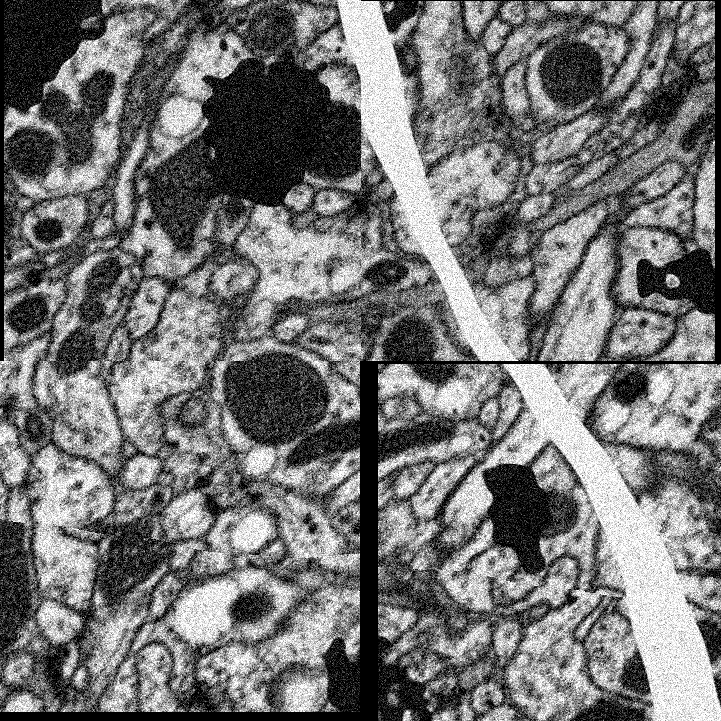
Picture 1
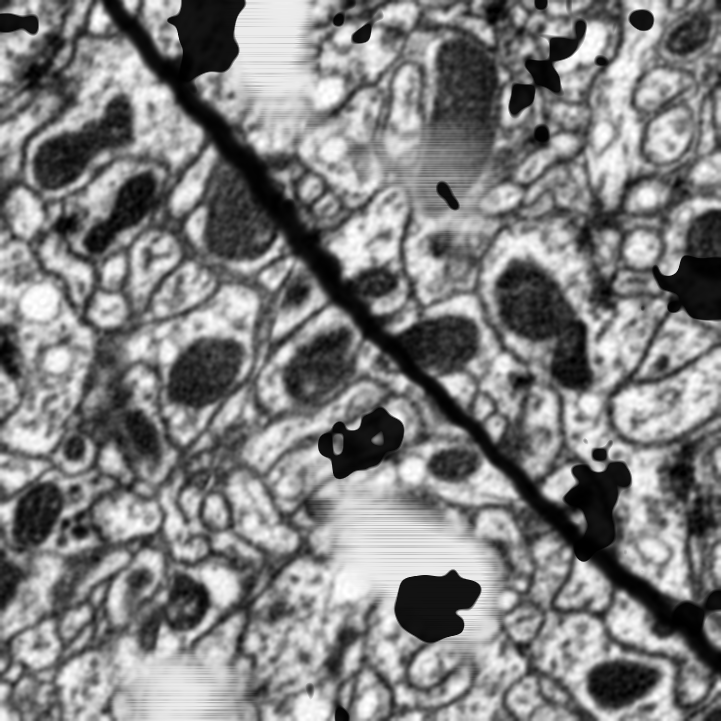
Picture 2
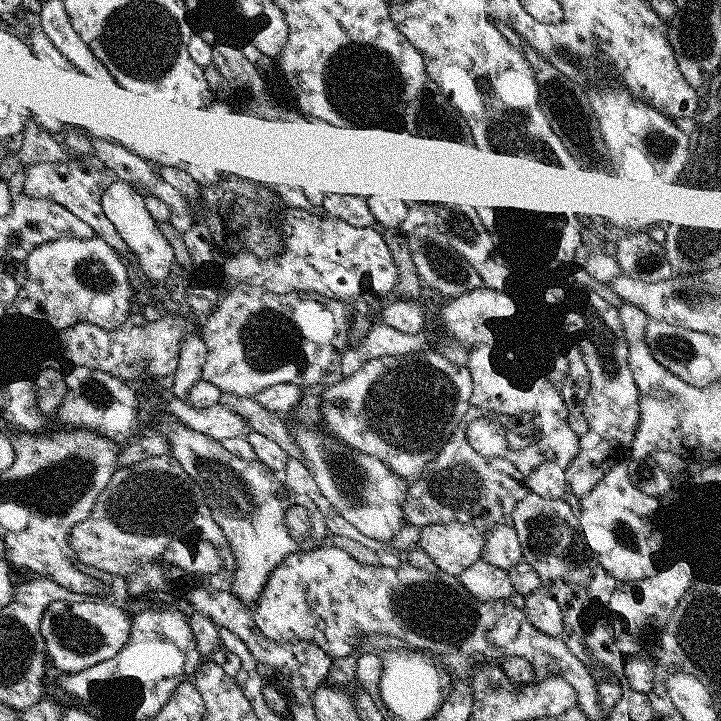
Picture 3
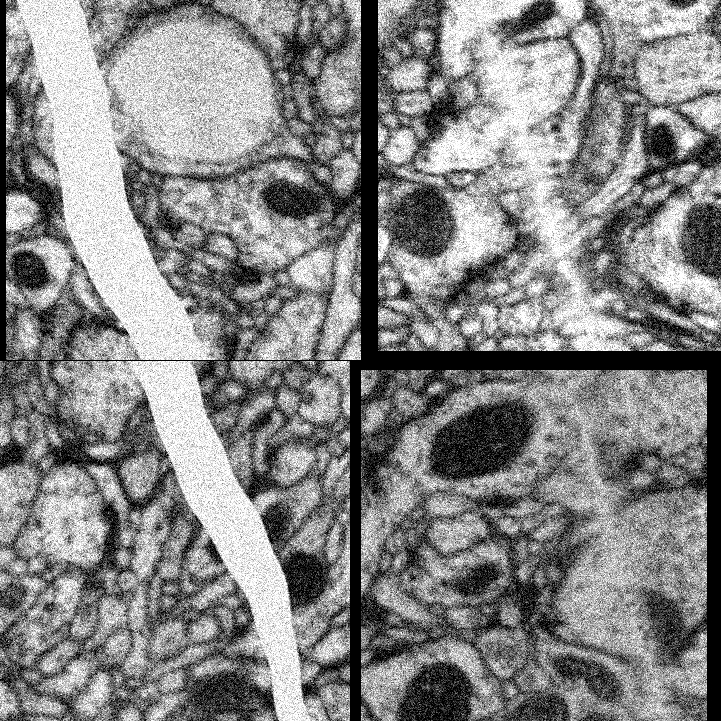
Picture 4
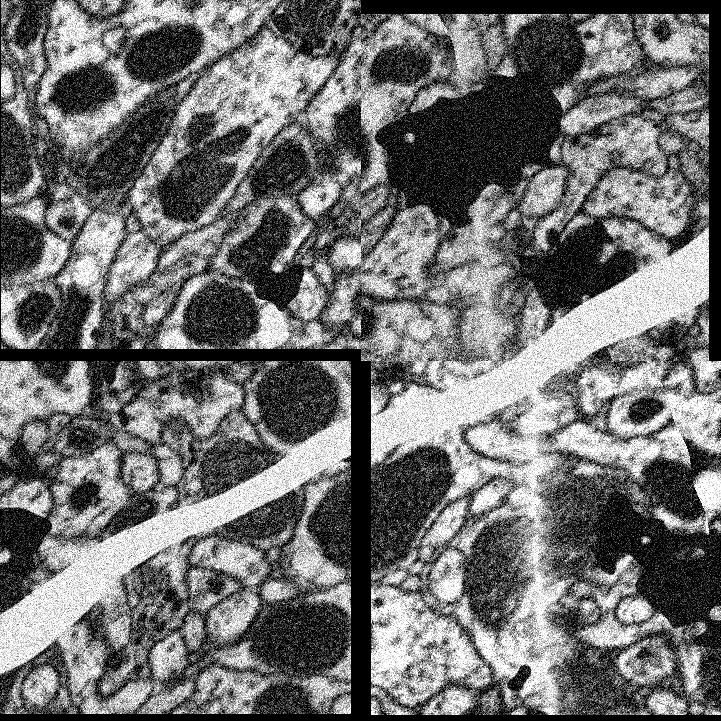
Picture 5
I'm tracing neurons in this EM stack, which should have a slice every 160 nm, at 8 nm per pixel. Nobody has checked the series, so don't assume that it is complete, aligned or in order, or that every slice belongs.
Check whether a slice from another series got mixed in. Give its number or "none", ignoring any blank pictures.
4

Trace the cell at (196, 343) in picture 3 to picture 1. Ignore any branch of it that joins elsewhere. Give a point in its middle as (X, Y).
(512, 396)

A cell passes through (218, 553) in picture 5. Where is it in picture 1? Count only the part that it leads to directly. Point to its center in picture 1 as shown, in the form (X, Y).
(241, 533)

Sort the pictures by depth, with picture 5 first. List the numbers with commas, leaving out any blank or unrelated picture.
5, 3, 1, 2

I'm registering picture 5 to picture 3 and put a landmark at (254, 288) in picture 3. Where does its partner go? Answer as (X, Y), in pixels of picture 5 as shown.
(445, 309)

